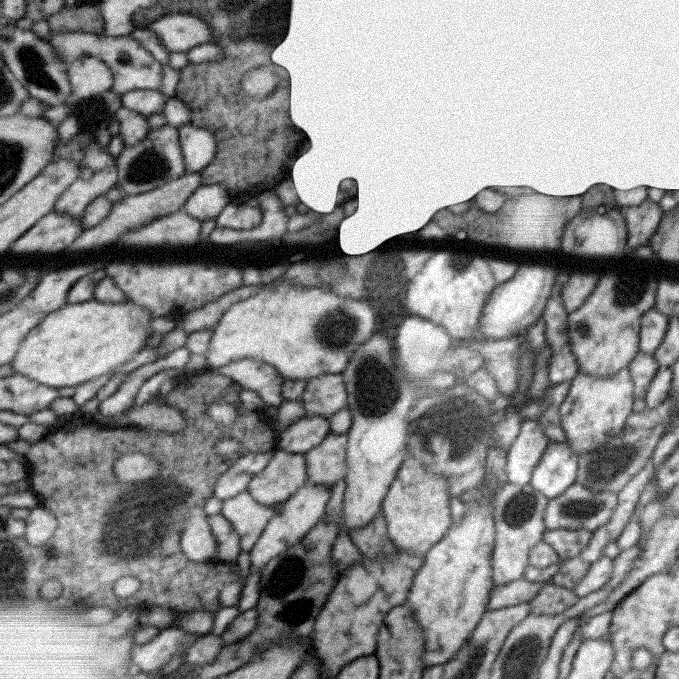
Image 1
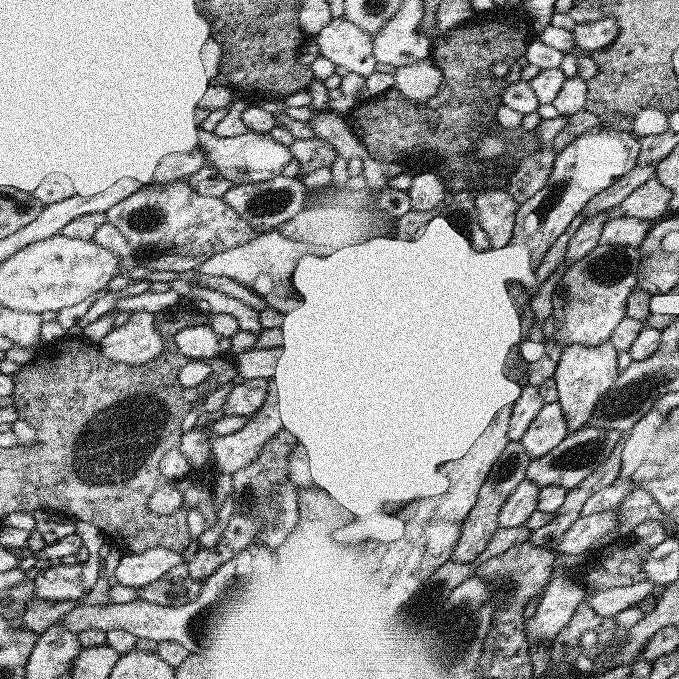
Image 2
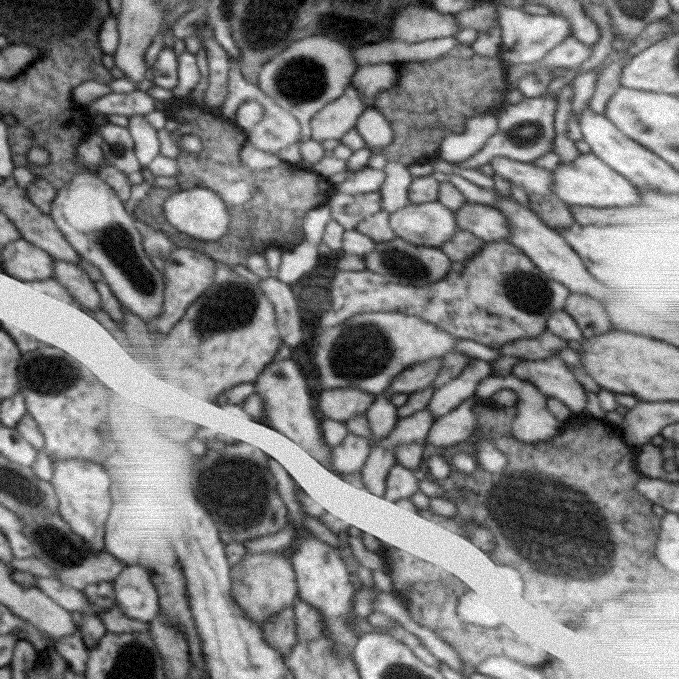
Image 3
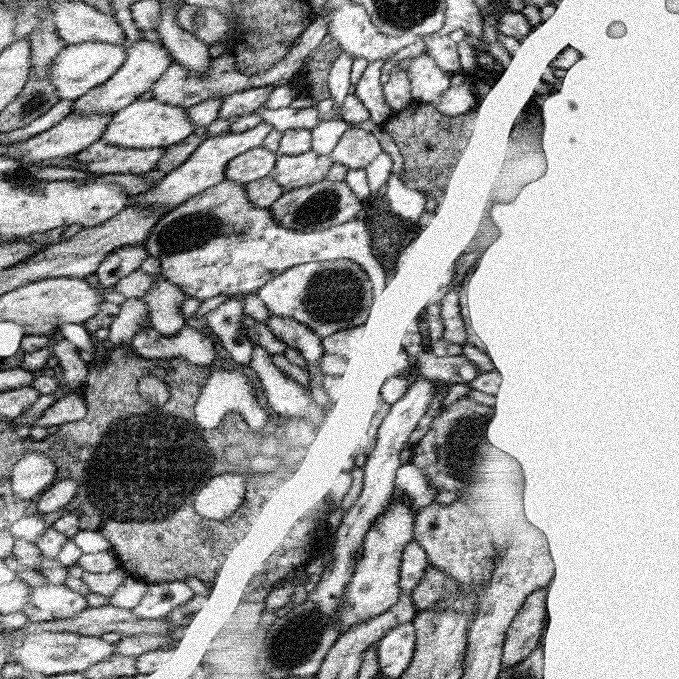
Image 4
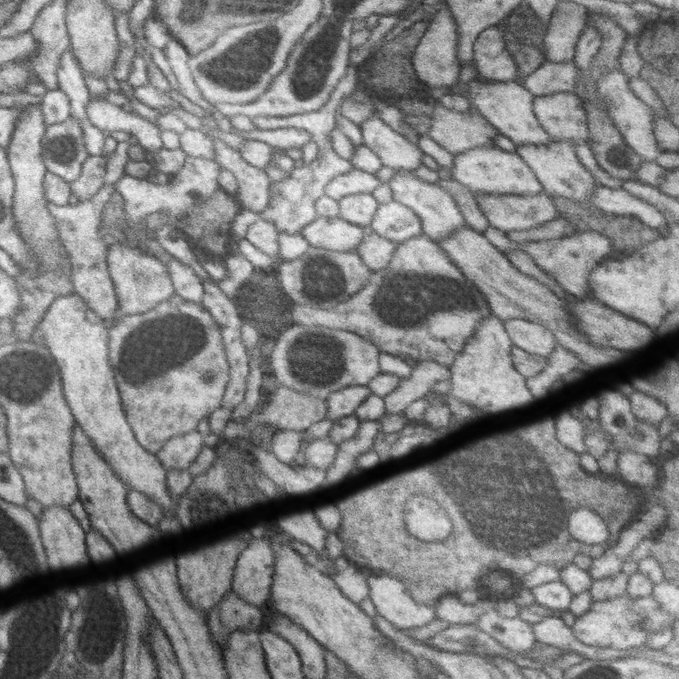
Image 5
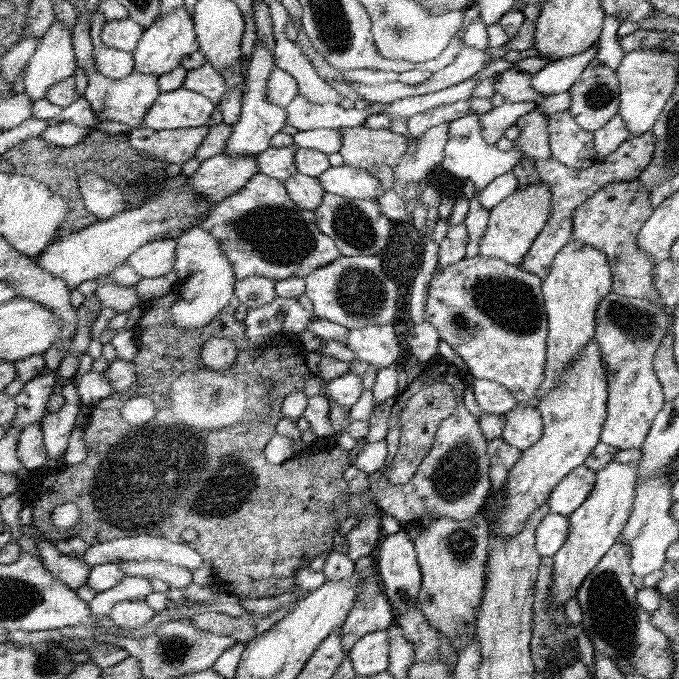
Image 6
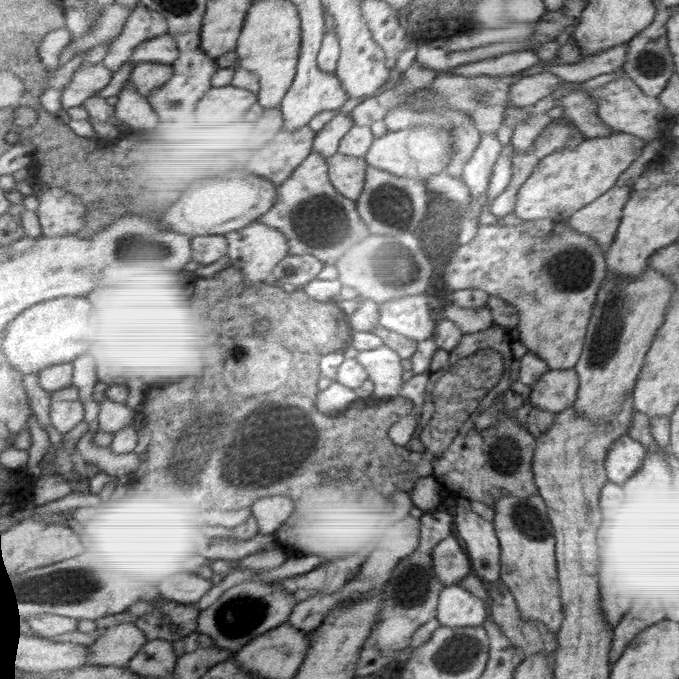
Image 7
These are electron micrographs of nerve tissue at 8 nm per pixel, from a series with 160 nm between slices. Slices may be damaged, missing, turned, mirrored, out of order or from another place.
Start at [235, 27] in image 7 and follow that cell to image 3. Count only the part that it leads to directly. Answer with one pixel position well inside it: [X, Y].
[644, 170]

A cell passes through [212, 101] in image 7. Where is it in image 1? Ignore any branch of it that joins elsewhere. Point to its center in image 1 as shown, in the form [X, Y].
[47, 241]

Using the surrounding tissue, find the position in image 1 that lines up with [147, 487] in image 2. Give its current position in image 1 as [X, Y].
[172, 569]

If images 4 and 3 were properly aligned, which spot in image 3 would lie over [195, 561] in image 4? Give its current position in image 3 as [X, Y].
[495, 636]

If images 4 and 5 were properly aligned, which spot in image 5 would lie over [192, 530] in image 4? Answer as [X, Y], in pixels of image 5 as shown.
[456, 551]

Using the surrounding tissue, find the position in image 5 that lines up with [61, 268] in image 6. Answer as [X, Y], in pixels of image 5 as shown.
[619, 345]

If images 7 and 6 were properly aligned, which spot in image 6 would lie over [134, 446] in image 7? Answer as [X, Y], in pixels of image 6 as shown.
[66, 458]

